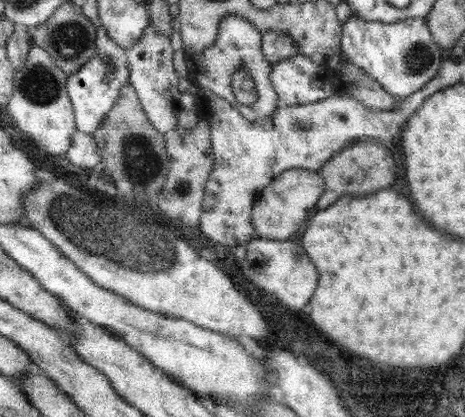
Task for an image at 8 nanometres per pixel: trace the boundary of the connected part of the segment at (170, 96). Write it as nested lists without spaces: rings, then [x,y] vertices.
[[[150,21],[144,35],[128,50],[128,60],[132,67],[130,83],[136,89],[145,112],[157,130],[168,133],[180,126],[181,102],[179,102],[179,73],[174,65],[174,55],[169,35],[157,31]]]

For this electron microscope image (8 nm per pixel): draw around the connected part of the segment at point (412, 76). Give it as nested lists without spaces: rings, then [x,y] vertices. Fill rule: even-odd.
[[[353,14],[343,22],[339,46],[346,62],[361,68],[398,99],[417,92],[437,74],[445,51],[433,42],[424,18],[404,18],[383,24]]]

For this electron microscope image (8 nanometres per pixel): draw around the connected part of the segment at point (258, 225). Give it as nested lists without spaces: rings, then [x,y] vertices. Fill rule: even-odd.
[[[292,169],[281,172],[270,180],[267,187],[255,197],[251,208],[251,227],[257,236],[269,238],[269,240],[287,240],[291,238],[311,216],[311,210],[315,208],[315,202],[321,194],[323,180],[315,171],[306,169]]]

